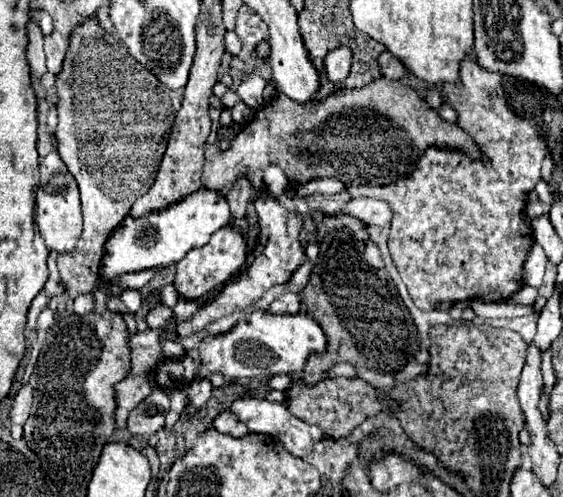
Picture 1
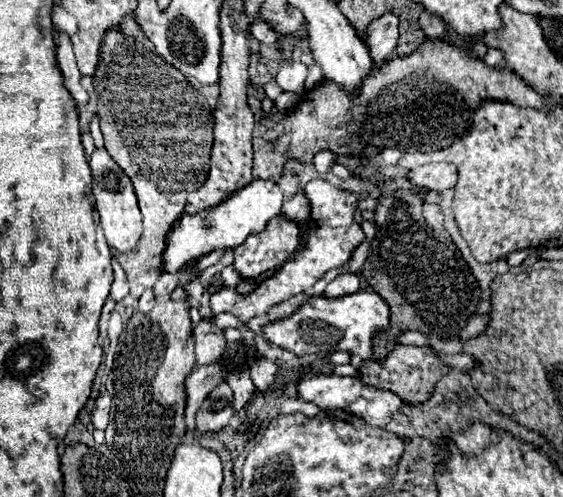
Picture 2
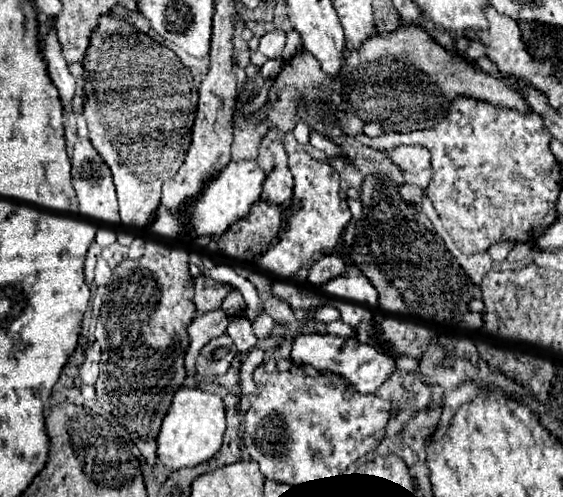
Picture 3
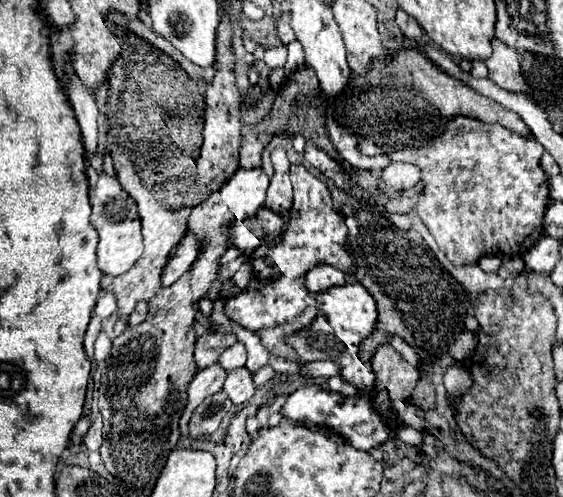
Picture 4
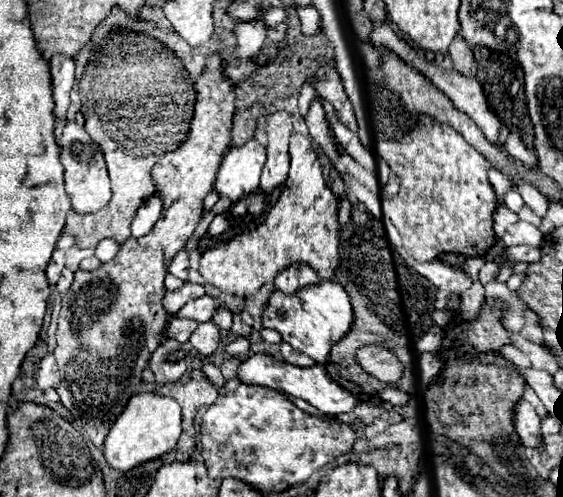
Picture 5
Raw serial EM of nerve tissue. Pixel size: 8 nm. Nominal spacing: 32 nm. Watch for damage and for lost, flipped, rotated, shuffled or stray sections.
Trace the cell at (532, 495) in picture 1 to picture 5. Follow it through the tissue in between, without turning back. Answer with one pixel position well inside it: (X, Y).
(528, 422)

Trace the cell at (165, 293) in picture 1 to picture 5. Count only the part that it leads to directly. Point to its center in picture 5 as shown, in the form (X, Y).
(220, 225)

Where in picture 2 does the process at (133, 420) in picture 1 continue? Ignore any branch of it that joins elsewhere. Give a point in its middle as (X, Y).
(216, 412)

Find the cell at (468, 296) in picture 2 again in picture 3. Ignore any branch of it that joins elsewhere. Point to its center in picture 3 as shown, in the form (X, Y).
(418, 280)

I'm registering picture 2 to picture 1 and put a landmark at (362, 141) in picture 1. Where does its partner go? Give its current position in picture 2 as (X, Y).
(414, 107)

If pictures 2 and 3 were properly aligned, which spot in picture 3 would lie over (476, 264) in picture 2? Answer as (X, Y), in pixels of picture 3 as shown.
(460, 257)

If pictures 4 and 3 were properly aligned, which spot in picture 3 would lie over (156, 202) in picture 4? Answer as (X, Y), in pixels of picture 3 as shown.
(127, 172)

